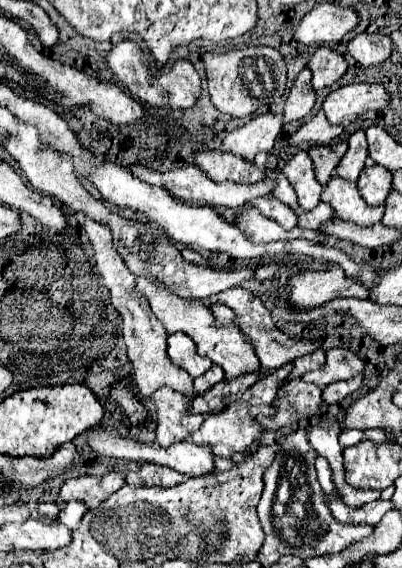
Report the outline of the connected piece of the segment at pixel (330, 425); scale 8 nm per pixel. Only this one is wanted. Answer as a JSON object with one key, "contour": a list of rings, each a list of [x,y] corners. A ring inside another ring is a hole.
{"contour":[[[337,418],[317,422],[309,432],[309,442],[317,450],[319,456],[325,456],[333,468],[333,482],[339,488],[343,502],[351,508],[361,508],[363,504],[375,502],[381,498],[381,490],[355,490],[345,482],[345,466],[343,466],[343,446],[339,444],[339,422]],[[355,496],[369,496],[369,498],[355,498]]]}

